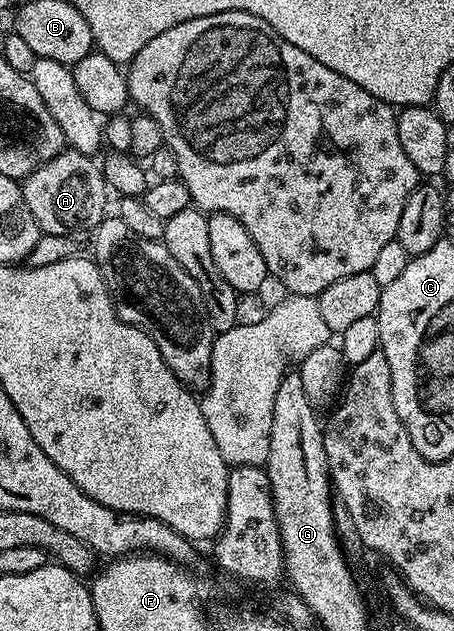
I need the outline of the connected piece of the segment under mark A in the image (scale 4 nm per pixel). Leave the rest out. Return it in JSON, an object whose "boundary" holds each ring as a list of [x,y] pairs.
{"boundary":[[[66,148],[59,156],[55,156],[38,170],[32,170],[21,182],[23,200],[27,200],[27,208],[31,208],[31,216],[35,216],[39,228],[46,235],[72,235],[77,232],[73,230],[93,232],[107,217],[105,176],[101,172],[100,165],[93,161],[90,155]]]}

